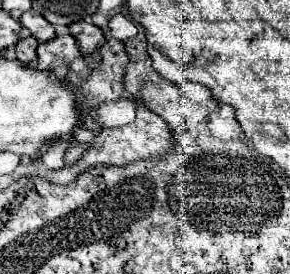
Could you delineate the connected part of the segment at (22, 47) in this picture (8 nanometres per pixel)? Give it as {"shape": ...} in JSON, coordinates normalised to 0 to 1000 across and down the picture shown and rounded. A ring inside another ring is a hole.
{"shape":[[[110,128],[69,142],[55,157],[55,215],[83,237],[103,237],[124,215],[124,172],[131,172],[131,150]]]}

